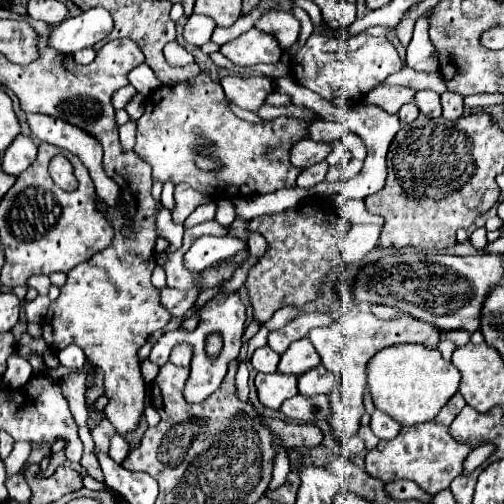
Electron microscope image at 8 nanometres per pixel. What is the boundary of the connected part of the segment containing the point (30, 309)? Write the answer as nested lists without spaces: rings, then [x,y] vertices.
[[[39,296],[35,300],[25,300],[27,322],[41,322],[43,316],[47,314],[47,308],[49,308],[49,298],[47,296]]]

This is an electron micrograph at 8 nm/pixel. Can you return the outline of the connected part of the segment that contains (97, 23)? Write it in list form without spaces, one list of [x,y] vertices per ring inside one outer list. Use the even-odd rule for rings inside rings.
[[[91,8],[75,18],[65,18],[51,28],[49,42],[55,50],[73,54],[83,48],[91,48],[99,40],[107,38],[113,30],[113,18],[105,8]]]

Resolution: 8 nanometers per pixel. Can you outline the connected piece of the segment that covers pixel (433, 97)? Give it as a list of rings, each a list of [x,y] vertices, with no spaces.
[[[419,90],[415,94],[415,104],[427,118],[439,118],[441,116],[441,100],[437,92],[431,90]]]

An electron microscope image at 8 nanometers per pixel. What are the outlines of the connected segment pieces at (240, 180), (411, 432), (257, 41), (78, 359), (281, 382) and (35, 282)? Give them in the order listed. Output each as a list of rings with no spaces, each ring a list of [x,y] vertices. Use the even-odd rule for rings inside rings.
[[[201,72],[197,78],[189,80],[187,84],[175,84],[175,86],[161,86],[153,94],[145,98],[149,102],[145,106],[143,116],[137,120],[137,144],[135,152],[153,166],[153,180],[161,182],[173,182],[181,184],[187,182],[195,190],[207,194],[213,200],[219,198],[239,198],[249,194],[269,194],[279,188],[291,188],[295,186],[295,178],[303,172],[297,170],[293,164],[289,164],[289,152],[295,142],[309,138],[309,122],[295,120],[295,118],[273,118],[263,120],[261,124],[253,124],[247,120],[237,118],[225,100],[223,88],[219,82],[213,82],[209,74]],[[201,150],[205,154],[213,154],[223,162],[223,168],[217,172],[203,172],[195,166],[195,152]]]
[[[425,422],[415,426],[403,426],[401,432],[393,440],[381,440],[375,450],[371,450],[365,458],[365,470],[383,482],[395,480],[413,480],[427,494],[435,496],[437,492],[449,488],[455,476],[463,474],[463,462],[473,446],[465,442],[457,442],[447,426],[437,422]]]
[[[257,28],[243,32],[239,38],[221,46],[221,54],[237,66],[253,64],[277,64],[281,60],[281,46],[277,40]]]
[[[67,346],[67,348],[59,350],[59,360],[61,360],[61,366],[71,368],[71,370],[83,368],[87,362],[87,358],[79,346]]]
[[[257,374],[255,386],[259,392],[259,400],[263,406],[277,410],[287,398],[293,398],[299,394],[297,390],[297,378],[291,374]]]
[[[35,274],[33,278],[29,278],[29,282],[27,282],[27,286],[31,286],[31,288],[35,288],[39,294],[47,294],[49,292],[49,286],[51,286],[51,282],[49,282],[49,276],[41,276],[41,274]]]

